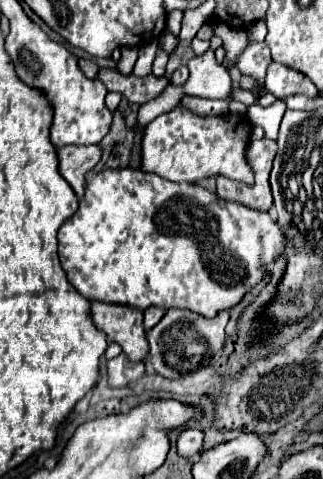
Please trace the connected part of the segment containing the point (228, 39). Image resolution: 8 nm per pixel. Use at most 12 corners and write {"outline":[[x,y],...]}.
{"outline":[[211,21],[214,34],[222,38],[228,66],[236,66],[248,46],[246,30]]}

